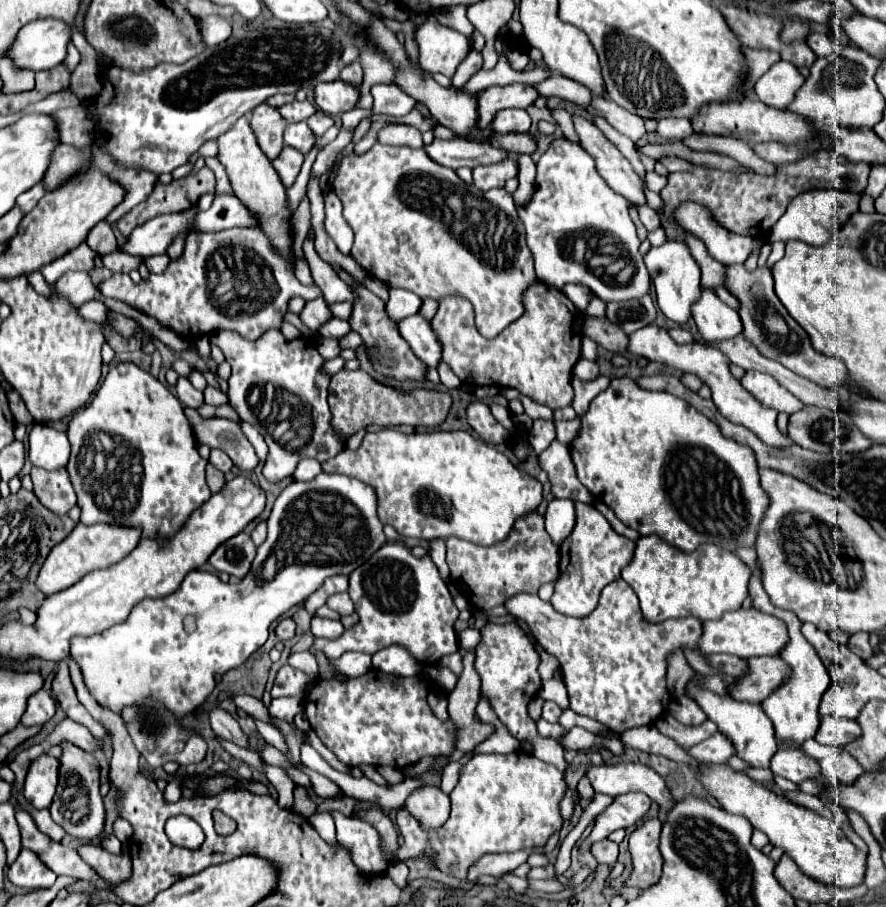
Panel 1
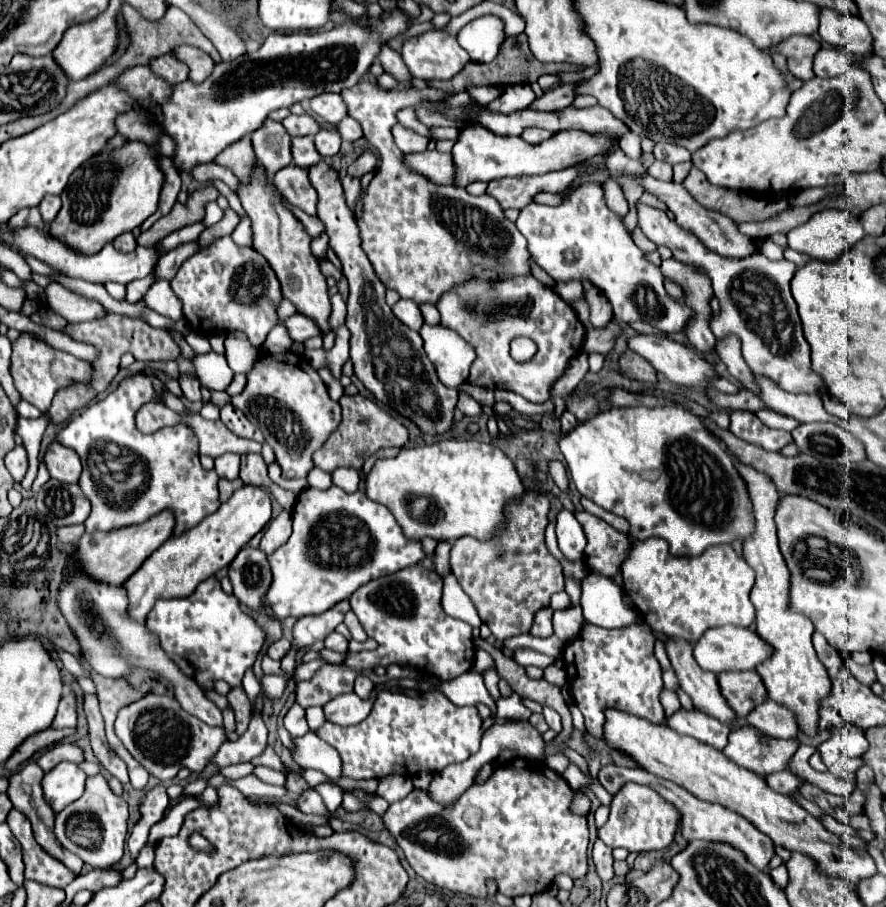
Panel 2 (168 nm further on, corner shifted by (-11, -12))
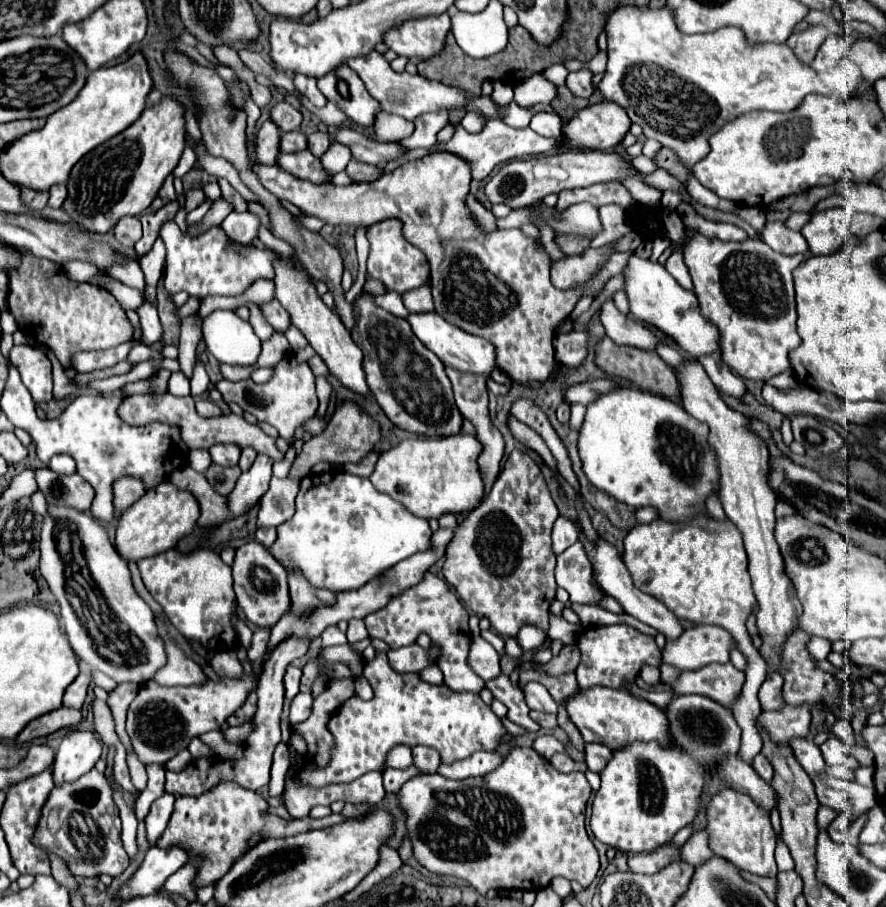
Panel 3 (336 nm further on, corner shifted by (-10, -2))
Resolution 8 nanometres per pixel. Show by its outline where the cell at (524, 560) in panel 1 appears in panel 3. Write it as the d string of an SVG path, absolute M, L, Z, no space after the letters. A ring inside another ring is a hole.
M515 449L499 473L489 497L469 513L447 547L443 565L445 581L455 589L457 597L471 613L487 617L491 627L503 637L515 637L523 625L541 627L545 633L549 629L549 605L555 599L557 589L553 577L555 555L551 551L551 527L557 517L559 511L539 467L527 453Z

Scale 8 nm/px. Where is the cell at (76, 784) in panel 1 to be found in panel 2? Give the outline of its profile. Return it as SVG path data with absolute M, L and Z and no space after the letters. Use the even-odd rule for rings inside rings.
M94 775L86 779L84 795L56 815L54 833L58 841L68 851L76 853L84 863L96 869L108 869L116 865L124 855L126 819L128 819L126 801L112 793L112 789L108 787L108 781L102 775Z

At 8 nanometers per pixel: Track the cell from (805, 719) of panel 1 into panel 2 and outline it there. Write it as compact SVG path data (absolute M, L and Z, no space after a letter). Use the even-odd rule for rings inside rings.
M738 465L740 475L748 483L750 499L754 505L754 517L756 517L756 529L750 539L744 541L744 559L756 573L756 585L750 593L750 601L756 607L756 631L762 639L766 639L774 647L774 655L764 661L762 665L756 667L760 673L768 697L776 701L778 705L784 705L794 713L798 729L814 737L818 735L818 709L822 703L822 697L830 695L830 677L826 673L826 667L818 661L818 655L814 653L812 645L812 633L814 625L808 617L790 611L788 607L788 587L790 587L790 573L784 563L784 557L778 549L778 539L776 539L776 527L774 527L774 513L776 513L776 503L780 499L780 493L774 489L772 481L754 471L748 465Z

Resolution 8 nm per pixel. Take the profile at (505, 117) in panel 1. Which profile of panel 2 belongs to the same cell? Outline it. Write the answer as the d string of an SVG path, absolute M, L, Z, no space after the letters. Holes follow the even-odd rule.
M530 127L530 129L524 129L520 137L522 137L522 139L526 139L528 143L536 145L536 143L542 143L544 139L552 137L552 133L548 133L548 131L542 131L542 129L536 129L536 127Z

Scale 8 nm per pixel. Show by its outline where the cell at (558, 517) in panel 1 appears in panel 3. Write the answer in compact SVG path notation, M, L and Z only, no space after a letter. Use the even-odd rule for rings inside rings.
M559 517L553 525L553 553L559 555L561 551L565 551L567 547L571 547L579 537L579 529L577 525L569 519L569 517Z

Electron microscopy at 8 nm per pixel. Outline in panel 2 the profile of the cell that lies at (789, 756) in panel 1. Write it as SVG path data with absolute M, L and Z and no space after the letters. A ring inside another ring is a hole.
M786 771L768 775L768 777L766 777L766 783L768 783L768 785L774 789L774 791L784 793L784 795L796 793L796 791L800 791L800 787L804 785L804 781L802 781L800 777L792 775L792 773L786 773Z

